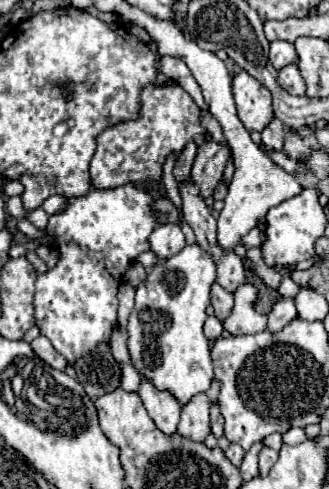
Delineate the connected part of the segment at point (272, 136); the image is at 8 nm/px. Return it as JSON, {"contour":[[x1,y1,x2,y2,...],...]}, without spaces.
{"contour":[[274,118,272,124,268,124,268,128,264,128,262,142,270,150,282,150,282,144,284,144,284,124,280,124,280,120]]}

